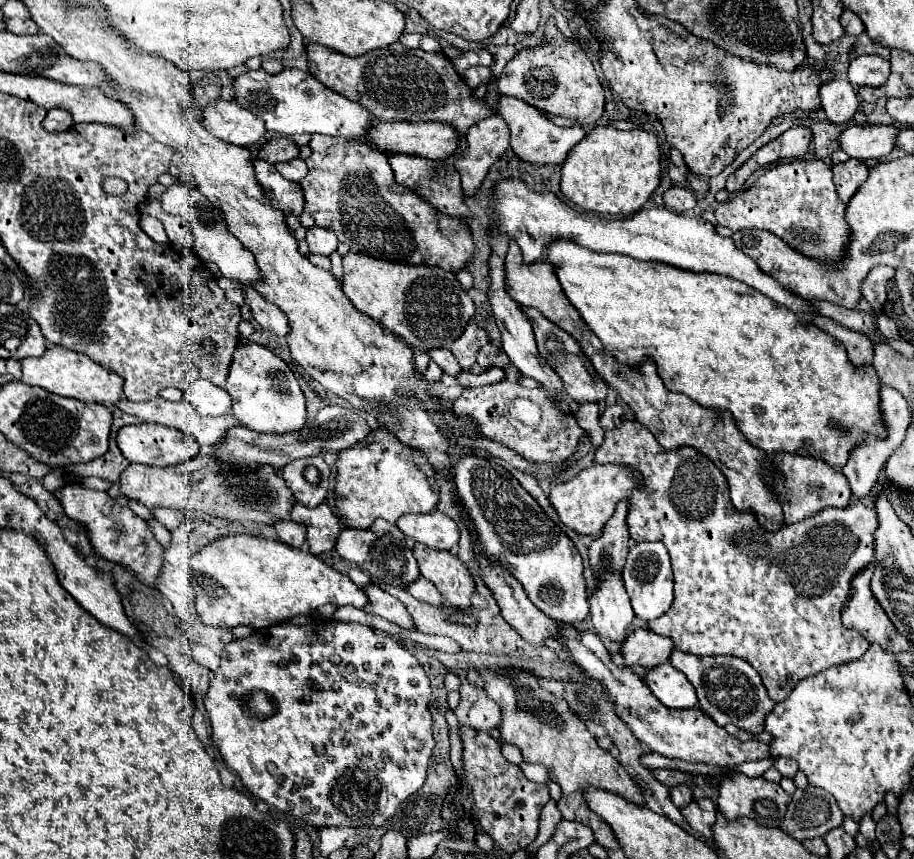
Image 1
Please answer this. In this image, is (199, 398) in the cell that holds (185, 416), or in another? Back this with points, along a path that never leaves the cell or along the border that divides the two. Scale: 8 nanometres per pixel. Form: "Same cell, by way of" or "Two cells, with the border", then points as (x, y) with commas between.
Two cells, with the border (185, 398), (186, 402), (189, 402), (190, 406), (193, 407), (193, 409), (198, 414), (204, 416), (219, 416), (229, 413)

